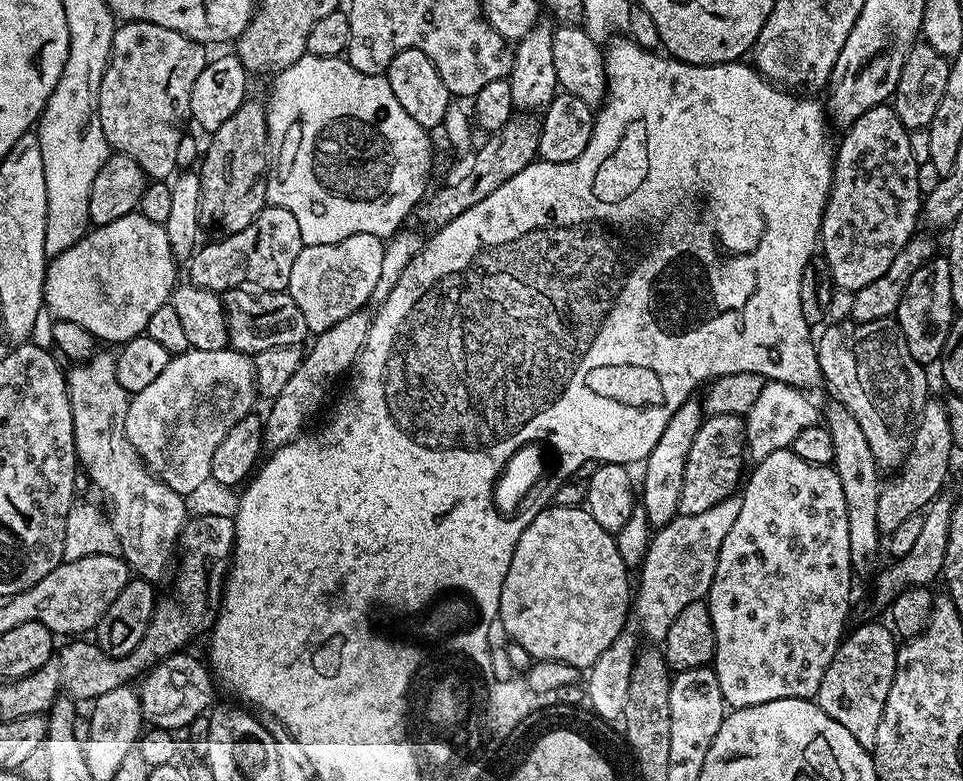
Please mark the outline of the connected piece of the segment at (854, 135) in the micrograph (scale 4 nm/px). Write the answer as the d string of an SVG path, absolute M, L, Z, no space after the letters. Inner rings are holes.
M877 104L857 118L845 131L846 136L841 144L838 144L833 163L832 190L820 228L820 250L837 289L855 294L883 276L917 231L916 222L919 223L922 212L922 195L917 186L920 162L914 154L907 130L907 125L898 118L893 105Z

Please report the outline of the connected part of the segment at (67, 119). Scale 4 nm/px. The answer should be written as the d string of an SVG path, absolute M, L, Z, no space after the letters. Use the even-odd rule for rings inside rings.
M68 50L62 76L38 121L38 164L48 195L44 247L49 257L66 251L84 236L89 225L91 184L112 152L98 118L98 92L104 73L105 68L80 68L80 50Z

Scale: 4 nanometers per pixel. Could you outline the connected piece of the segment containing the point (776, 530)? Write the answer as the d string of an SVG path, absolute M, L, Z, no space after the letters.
M783 448L769 457L760 460L750 478L747 477L742 488L742 509L734 522L733 529L726 534L719 551L718 566L715 567L714 582L706 597L706 605L715 632L715 652L712 667L717 674L718 684L725 703L733 709L761 705L762 702L781 700L782 698L802 697L813 699L819 690L822 678L831 664L842 642L846 629L848 611L852 608L852 580L854 569L850 562L849 522L846 515L845 494L842 484L833 467L817 466L802 460L791 449Z

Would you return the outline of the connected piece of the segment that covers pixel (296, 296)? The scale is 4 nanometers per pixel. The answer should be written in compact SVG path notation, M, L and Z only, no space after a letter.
M355 232L333 244L305 243L298 258L294 258L294 270L290 270L286 291L302 310L309 333L330 330L371 301L374 286L378 286L378 278L382 278L386 266L384 244L383 239L365 232Z

